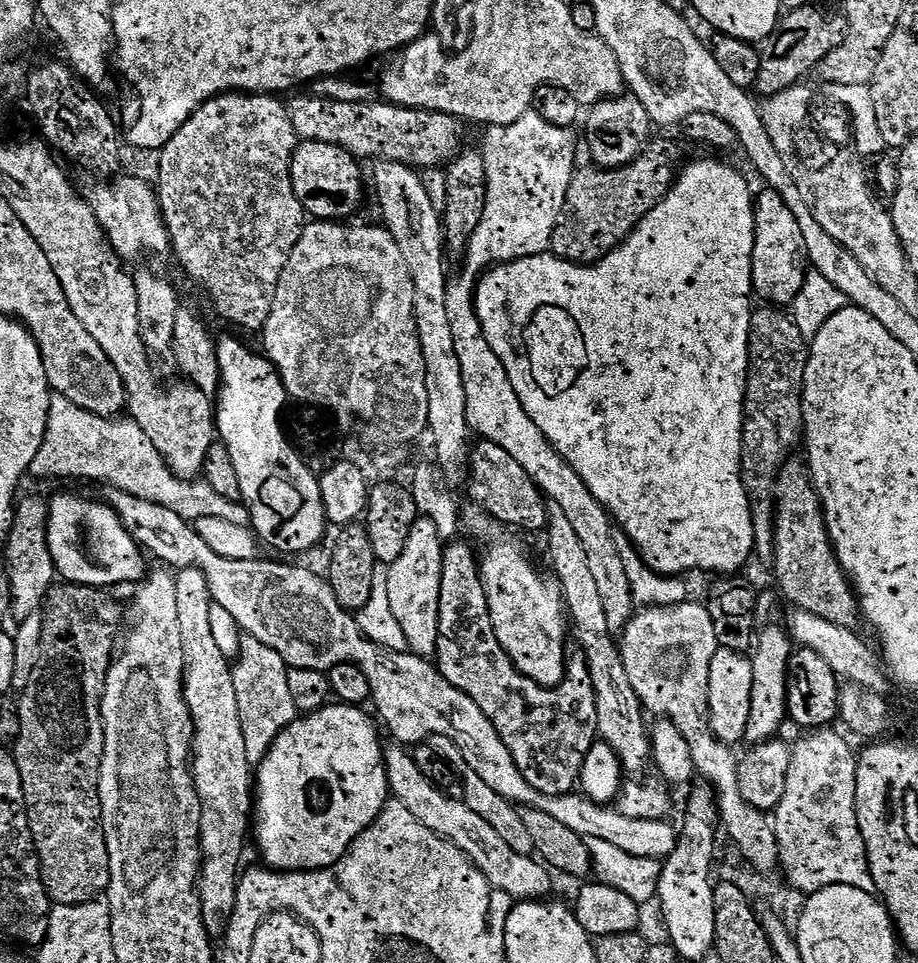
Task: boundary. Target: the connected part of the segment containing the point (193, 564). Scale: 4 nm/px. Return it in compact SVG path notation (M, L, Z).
M117 488L107 494L107 504L116 511L122 526L126 526L149 557L157 556L164 563L161 565L172 570L202 570L213 601L229 611L243 633L278 650L289 668L327 673L329 668L339 664L357 664L370 682L371 703L376 704L380 711L382 724L384 719L385 726L392 731L393 741L413 746L419 740L420 743L427 741L429 736L450 738L450 742L462 750L462 758L470 762L470 770L474 770L486 786L498 790L502 798L518 806L537 808L542 810L542 814L551 814L557 822L564 823L569 830L574 830L574 834L587 841L610 842L610 846L618 846L618 850L626 850L626 854L651 860L666 858L676 848L677 829L672 829L665 819L646 821L643 818L628 818L616 806L599 804L583 794L547 796L534 790L534 786L522 778L522 770L514 766L514 758L510 750L506 750L506 742L502 742L490 718L478 710L473 700L462 694L462 690L450 686L431 659L414 656L409 651L386 650L367 640L356 625L355 615L338 604L334 590L323 575L315 576L308 568L279 564L276 560L257 558L232 561L219 557L206 546L193 525L174 514L174 510L158 506L158 502L134 498Z

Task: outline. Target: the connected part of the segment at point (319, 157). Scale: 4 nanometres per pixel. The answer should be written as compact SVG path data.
M305 140L297 143L296 153L292 156L292 185L294 186L294 194L298 198L298 202L302 202L305 213L320 222L344 222L352 218L348 216L354 215L359 210L360 203L364 200L364 180L366 184L366 176L365 173L364 176L360 173L360 164L361 161L357 157L352 156L349 152L342 150L338 146L330 146L326 142L314 142L313 140Z

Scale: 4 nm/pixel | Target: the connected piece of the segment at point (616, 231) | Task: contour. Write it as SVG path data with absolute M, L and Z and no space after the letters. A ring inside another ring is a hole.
M655 140L624 168L587 166L588 168L581 167L576 171L570 182L570 190L566 190L566 202L560 223L556 226L556 233L552 235L551 255L559 256L561 260L569 260L572 264L594 264L606 253L613 252L619 244L623 244L640 220L646 218L650 210L657 208L668 197L668 192L685 163L684 152L672 140Z

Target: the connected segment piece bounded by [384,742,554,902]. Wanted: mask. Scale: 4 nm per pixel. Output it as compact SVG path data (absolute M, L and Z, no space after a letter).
M396 742L389 743L389 745L384 748L384 769L388 775L388 791L395 799L402 802L402 806L406 806L406 810L410 810L410 814L414 814L414 818L418 818L418 822L422 822L422 826L434 830L434 834L438 834L443 840L452 841L454 846L458 846L458 850L462 850L471 858L472 864L478 866L478 870L482 870L482 874L486 874L486 878L495 888L512 897L513 901L536 902L547 897L544 895L551 890L554 876L539 859L523 856L510 850L510 845L498 835L498 830L494 830L494 826L490 826L490 822L486 822L478 814L474 814L474 810L470 810L470 806L466 806L463 799L451 800L450 797L443 796L439 792L428 781L427 774L416 765L416 760L408 753L411 751L407 747Z

